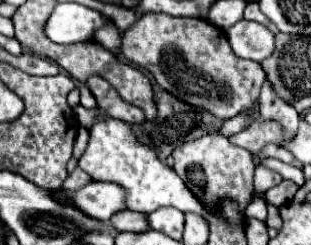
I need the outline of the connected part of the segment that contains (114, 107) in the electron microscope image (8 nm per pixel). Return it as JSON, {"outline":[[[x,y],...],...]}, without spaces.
{"outline":[[[89,77],[87,87],[91,89],[93,97],[97,99],[97,107],[103,109],[109,117],[123,119],[127,123],[139,125],[145,121],[145,115],[135,107],[119,99],[119,93],[103,79],[103,77]]]}

